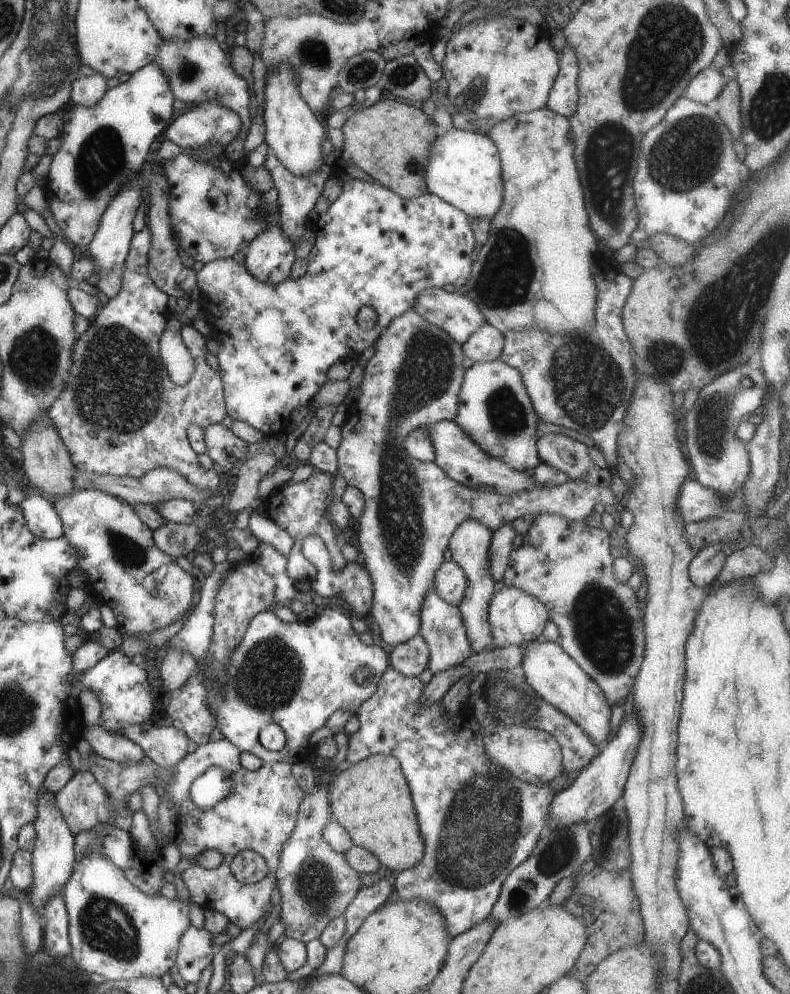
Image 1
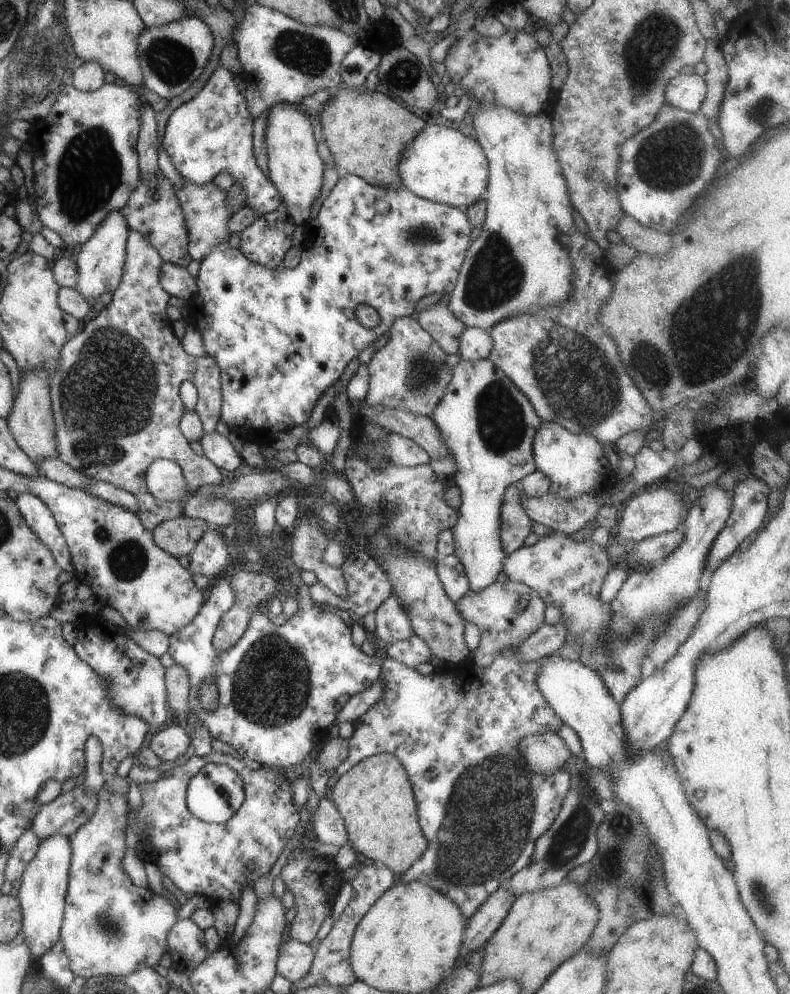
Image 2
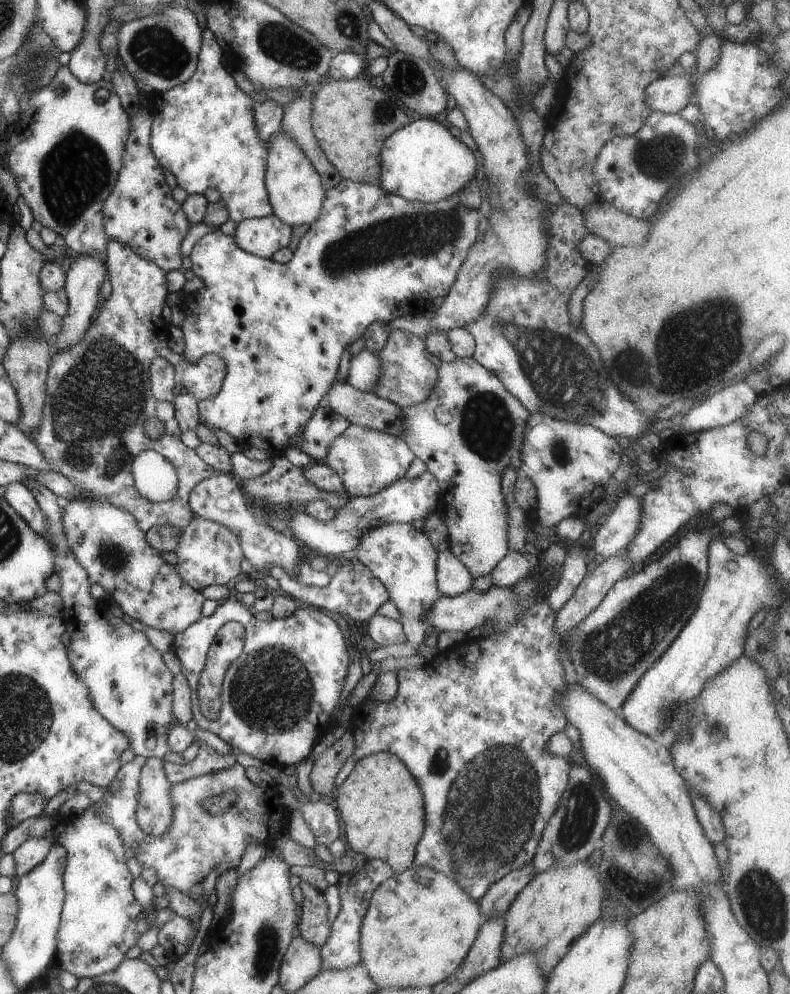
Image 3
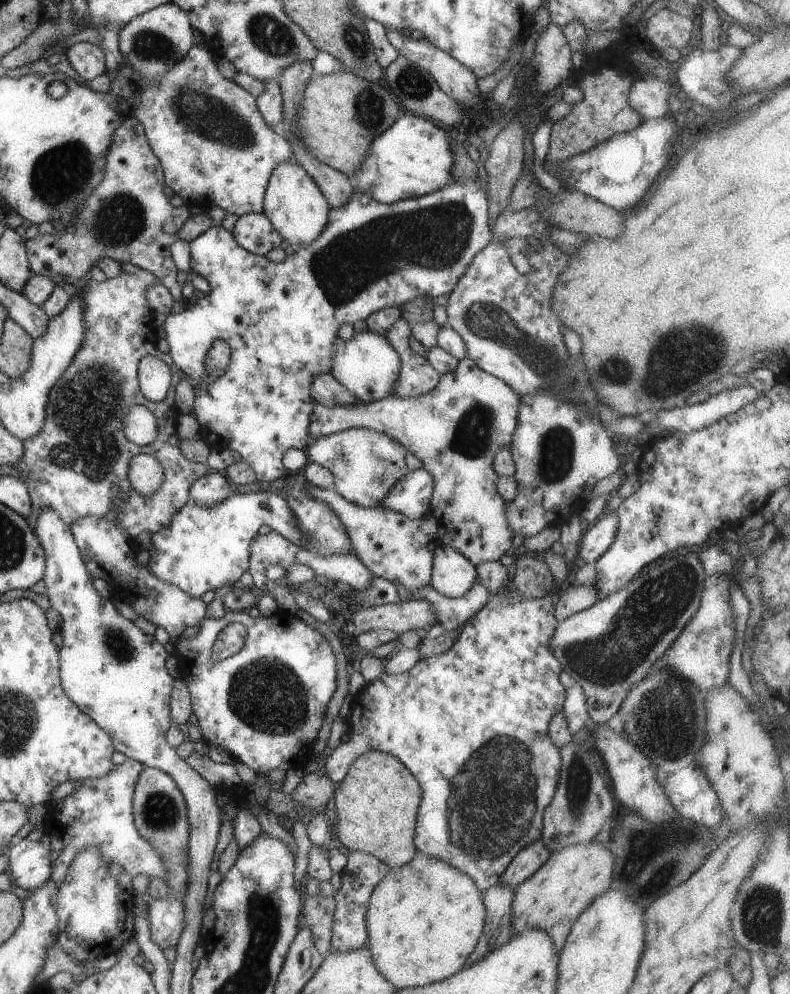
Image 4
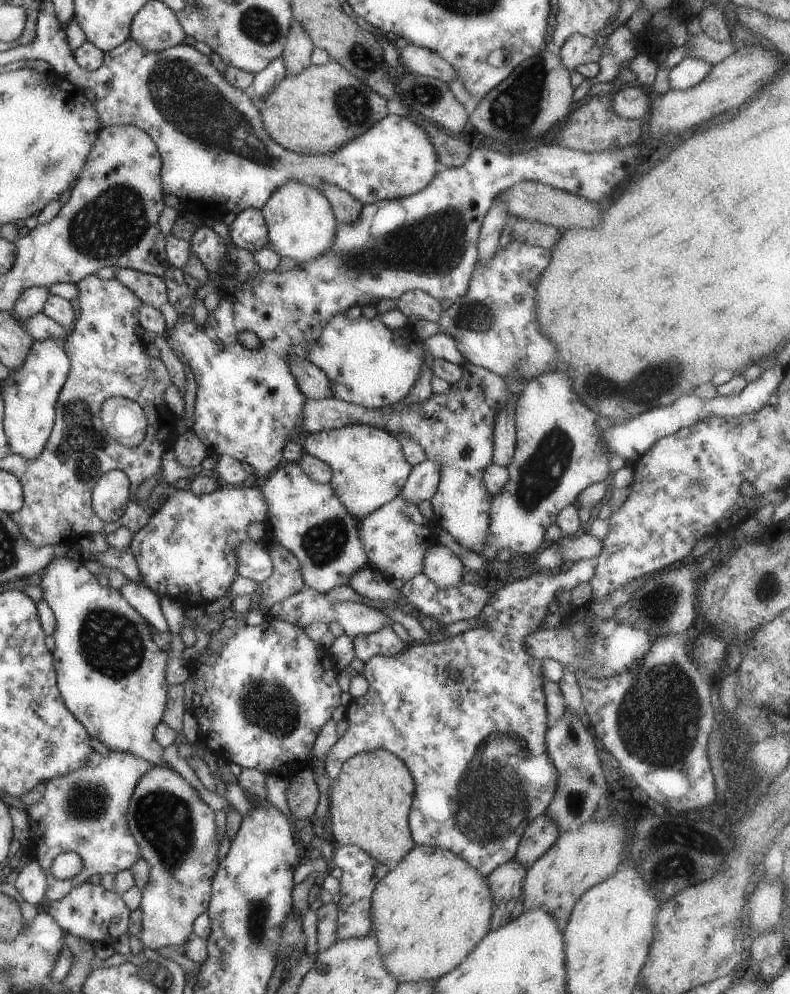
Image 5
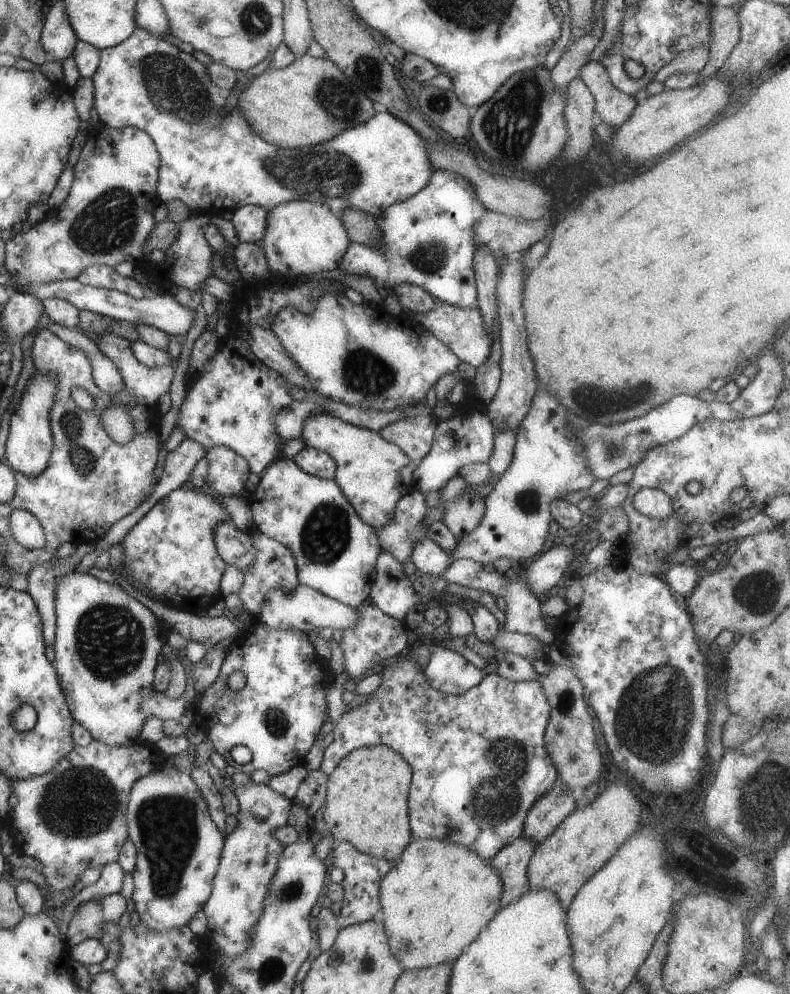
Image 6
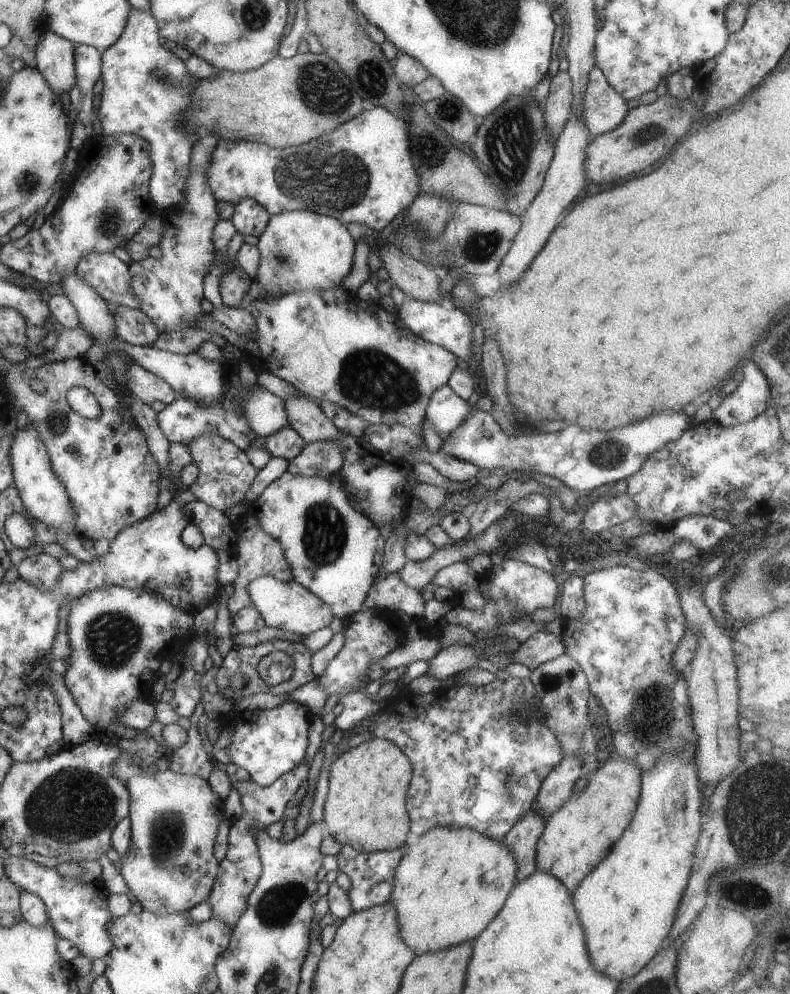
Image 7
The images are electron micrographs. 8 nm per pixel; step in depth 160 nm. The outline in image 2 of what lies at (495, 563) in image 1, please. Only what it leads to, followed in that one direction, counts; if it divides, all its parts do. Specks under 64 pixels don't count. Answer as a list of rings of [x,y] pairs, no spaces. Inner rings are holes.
[[[517,482],[505,488],[502,495],[500,520],[499,537],[501,547],[507,556],[523,546],[524,539],[531,532],[531,522],[521,506],[521,494]]]

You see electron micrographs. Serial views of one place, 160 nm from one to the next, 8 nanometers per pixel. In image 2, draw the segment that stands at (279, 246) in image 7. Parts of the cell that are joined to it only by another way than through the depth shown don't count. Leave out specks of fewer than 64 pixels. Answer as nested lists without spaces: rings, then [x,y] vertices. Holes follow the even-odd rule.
[[[288,103],[273,104],[267,114],[265,128],[267,178],[280,196],[281,207],[294,224],[304,225],[309,220],[314,198],[322,186],[323,162],[317,154],[317,142],[313,138],[311,120],[304,112]]]

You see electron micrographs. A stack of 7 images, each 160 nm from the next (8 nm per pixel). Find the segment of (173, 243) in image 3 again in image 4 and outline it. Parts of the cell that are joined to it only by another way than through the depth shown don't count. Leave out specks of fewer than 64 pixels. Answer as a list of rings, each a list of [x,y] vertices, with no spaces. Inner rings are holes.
[[[124,117],[112,134],[110,147],[106,152],[103,176],[78,208],[72,224],[66,227],[59,238],[54,234],[37,233],[32,239],[24,241],[30,271],[33,275],[43,275],[55,281],[65,279],[74,284],[98,258],[107,257],[119,264],[129,263],[150,272],[169,291],[174,301],[184,303],[180,293],[182,285],[176,278],[178,268],[170,255],[170,244],[177,239],[177,236],[167,235],[161,229],[165,222],[170,222],[175,218],[175,210],[169,203],[168,196],[163,193],[163,186],[164,176],[161,163],[149,146],[143,125],[136,118]]]

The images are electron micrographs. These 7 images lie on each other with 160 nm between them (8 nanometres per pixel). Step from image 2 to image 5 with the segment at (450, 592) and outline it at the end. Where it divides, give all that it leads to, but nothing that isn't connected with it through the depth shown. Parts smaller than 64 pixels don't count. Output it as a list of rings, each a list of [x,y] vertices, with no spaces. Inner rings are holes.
[[[429,545],[422,561],[422,573],[437,588],[446,589],[461,584],[465,568],[459,557],[443,545]]]

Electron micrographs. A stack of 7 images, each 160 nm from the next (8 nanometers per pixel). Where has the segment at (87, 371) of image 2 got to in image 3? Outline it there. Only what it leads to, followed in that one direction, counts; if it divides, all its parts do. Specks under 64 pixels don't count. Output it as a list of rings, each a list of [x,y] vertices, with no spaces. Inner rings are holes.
[[[111,240],[106,245],[106,254],[105,254],[105,264],[107,264],[107,268],[109,269],[109,278],[108,280],[111,282],[111,292],[107,299],[100,300],[100,304],[98,306],[99,312],[97,312],[97,318],[89,324],[87,330],[85,330],[85,334],[83,334],[83,338],[77,342],[77,344],[73,344],[71,348],[65,348],[65,350],[61,350],[61,352],[51,353],[50,356],[50,366],[48,368],[48,372],[46,375],[46,388],[45,395],[43,400],[43,407],[41,408],[41,422],[37,424],[37,428],[35,428],[35,434],[33,434],[33,444],[35,444],[35,448],[43,454],[43,458],[45,458],[45,462],[47,462],[47,466],[49,466],[49,471],[57,474],[61,474],[61,476],[65,476],[67,478],[67,482],[69,484],[73,484],[73,486],[77,486],[77,490],[79,490],[79,494],[77,494],[77,498],[73,498],[73,500],[95,500],[97,502],[107,502],[107,504],[111,504],[111,506],[115,506],[117,508],[123,508],[123,510],[127,510],[131,516],[133,516],[133,520],[137,522],[137,526],[140,530],[145,533],[151,526],[171,526],[171,528],[177,528],[177,530],[181,528],[185,528],[187,524],[189,524],[189,520],[193,518],[192,511],[188,506],[188,495],[191,492],[191,488],[197,485],[197,482],[212,476],[213,469],[211,469],[203,460],[199,459],[199,456],[195,454],[194,450],[190,450],[186,448],[180,440],[180,429],[178,428],[177,422],[174,418],[174,407],[169,402],[157,402],[153,396],[151,396],[151,392],[149,392],[149,362],[153,360],[153,358],[163,358],[167,360],[174,369],[174,386],[173,386],[173,395],[177,395],[179,393],[187,392],[191,394],[196,400],[209,399],[213,398],[217,392],[221,389],[223,378],[225,377],[225,362],[221,359],[221,356],[217,356],[217,354],[208,353],[205,354],[201,359],[197,360],[197,362],[187,362],[187,360],[183,360],[181,355],[173,354],[171,350],[167,347],[168,342],[168,324],[165,323],[165,320],[161,317],[161,309],[165,304],[166,295],[168,294],[165,285],[165,273],[161,271],[159,268],[153,264],[153,262],[147,262],[143,260],[143,258],[139,258],[139,256],[135,256],[135,252],[131,252],[129,248],[125,244],[121,244],[119,240]],[[147,418],[157,418],[161,424],[163,424],[163,436],[159,436],[157,440],[151,440],[151,438],[147,438],[145,436],[145,432],[143,432],[143,422],[147,420]],[[145,450],[153,450],[156,453],[159,453],[163,458],[167,459],[169,464],[175,468],[175,474],[177,474],[177,493],[175,496],[171,496],[169,500],[165,500],[164,502],[159,503],[149,503],[145,498],[141,498],[135,490],[133,486],[133,478],[131,475],[131,462],[133,458],[137,456],[140,452]]]

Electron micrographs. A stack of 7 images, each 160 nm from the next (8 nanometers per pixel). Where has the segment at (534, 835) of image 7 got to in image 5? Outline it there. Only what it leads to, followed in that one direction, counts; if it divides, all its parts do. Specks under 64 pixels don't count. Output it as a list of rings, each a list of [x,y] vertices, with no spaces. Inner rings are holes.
[[[513,858],[485,877],[492,898],[489,931],[515,920],[524,912],[521,889],[526,870]]]

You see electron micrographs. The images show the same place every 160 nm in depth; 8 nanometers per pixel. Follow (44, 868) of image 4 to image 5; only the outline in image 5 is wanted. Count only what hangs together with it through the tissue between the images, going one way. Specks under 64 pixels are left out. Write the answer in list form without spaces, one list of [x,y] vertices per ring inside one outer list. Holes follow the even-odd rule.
[[[28,859],[15,876],[14,887],[25,902],[37,906],[46,889],[46,876],[37,859]]]

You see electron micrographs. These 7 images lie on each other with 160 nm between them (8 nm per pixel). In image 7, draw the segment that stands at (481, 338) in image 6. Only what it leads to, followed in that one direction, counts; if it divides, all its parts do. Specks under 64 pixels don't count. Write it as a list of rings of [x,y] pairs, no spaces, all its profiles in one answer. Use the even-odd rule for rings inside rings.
[[[407,298],[399,307],[397,315],[413,334],[420,336],[423,340],[446,348],[461,360],[473,359],[473,351],[471,351],[472,322],[461,309],[455,306],[446,308],[439,303],[428,303]]]

